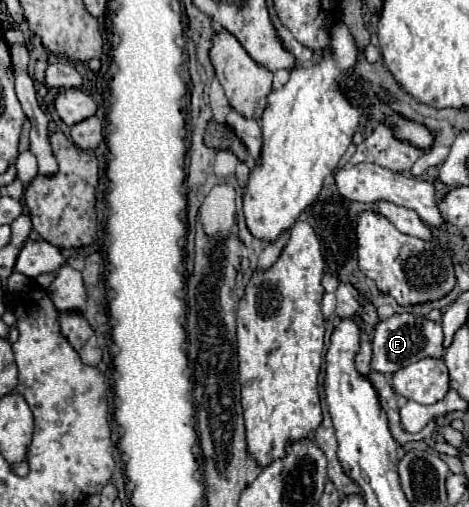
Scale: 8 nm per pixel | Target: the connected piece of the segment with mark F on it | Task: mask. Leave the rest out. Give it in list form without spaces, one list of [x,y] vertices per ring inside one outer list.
[[[393,314],[387,320],[381,320],[373,332],[373,370],[381,374],[393,374],[403,366],[409,366],[423,358],[441,358],[443,350],[443,332],[441,324],[427,320],[419,314]]]

